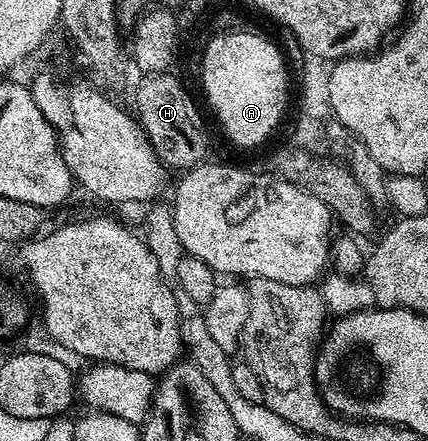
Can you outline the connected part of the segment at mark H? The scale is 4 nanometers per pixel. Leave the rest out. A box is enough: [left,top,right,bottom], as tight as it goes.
[134,71,208,171]

